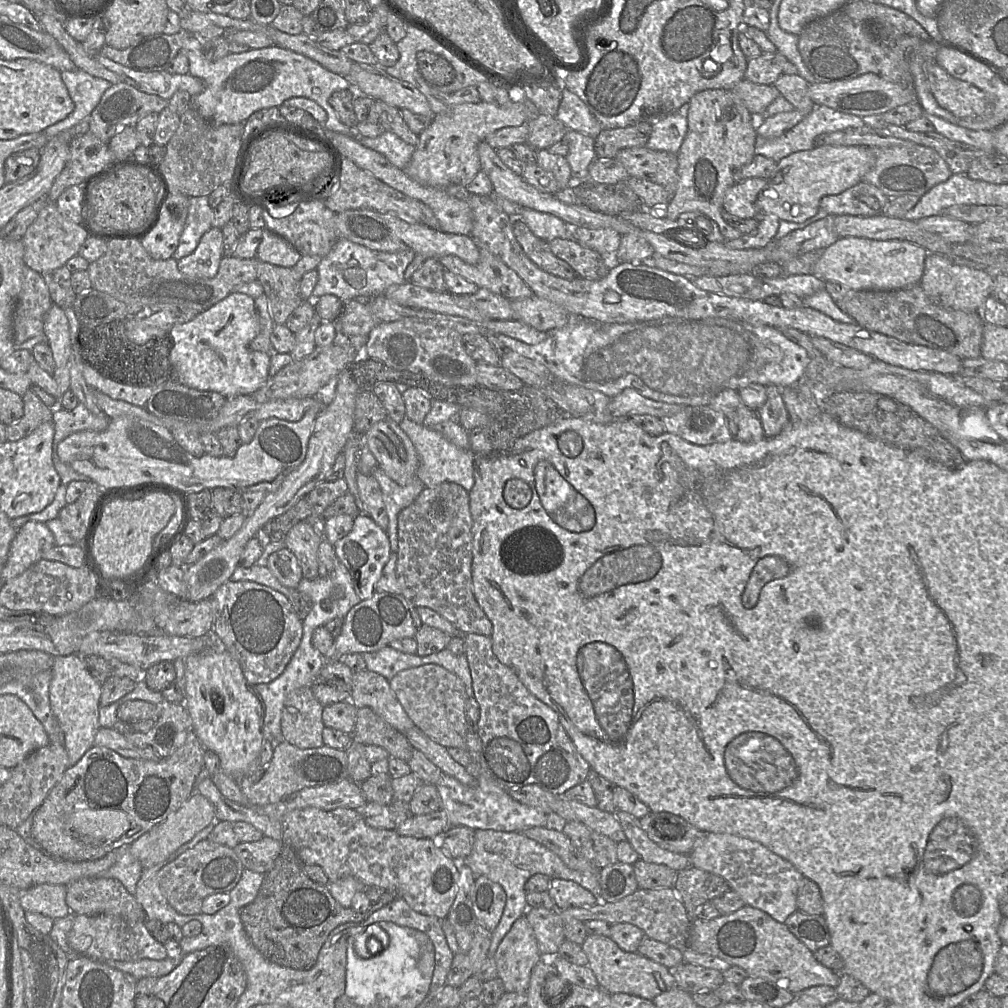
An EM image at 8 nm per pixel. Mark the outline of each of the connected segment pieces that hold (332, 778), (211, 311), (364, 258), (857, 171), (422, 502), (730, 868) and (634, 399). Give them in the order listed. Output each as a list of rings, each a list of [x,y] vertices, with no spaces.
[[[283,741],[275,746],[271,762],[250,775],[241,777],[239,786],[253,806],[265,806],[282,802],[305,788],[338,783],[348,778],[346,750],[334,749],[327,745],[300,749]]]
[[[231,292],[223,300],[198,313],[190,321],[174,325],[170,329],[168,335],[172,340],[172,349],[169,360],[174,378],[190,388],[217,392],[226,398],[254,394],[267,382],[271,361],[270,354],[250,348],[250,343],[258,335],[259,330],[260,324],[255,311],[255,299],[244,293]]]
[[[339,238],[316,268],[318,281],[311,298],[331,294],[346,302],[353,299],[368,300],[375,295],[383,294],[390,286],[406,282],[404,272],[414,256],[415,252],[411,249],[383,252],[345,238]]]
[[[816,146],[811,150],[792,153],[782,158],[767,185],[757,199],[759,215],[775,215],[780,220],[801,223],[817,214],[820,201],[828,195],[837,195],[863,181],[863,177],[875,166],[878,147],[871,146]]]
[[[454,482],[425,487],[398,515],[396,578],[401,594],[415,607],[428,607],[451,622],[458,631],[492,635],[492,623],[477,603],[472,589],[472,525],[469,492]]]
[[[707,833],[688,857],[691,866],[721,876],[746,905],[762,910],[777,922],[784,923],[798,910],[797,893],[804,876],[789,861],[757,841],[733,834]]]
[[[627,389],[611,398],[610,411],[615,419],[632,417],[639,414],[652,415],[658,418],[678,413],[684,405],[656,401],[644,397],[633,389]]]

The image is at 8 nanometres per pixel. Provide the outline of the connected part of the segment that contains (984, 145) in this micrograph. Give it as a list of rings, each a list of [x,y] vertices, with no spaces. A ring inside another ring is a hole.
[[[923,112],[923,115],[933,124],[936,132],[948,139],[974,146],[989,154],[995,154],[993,131],[971,130],[926,112]]]

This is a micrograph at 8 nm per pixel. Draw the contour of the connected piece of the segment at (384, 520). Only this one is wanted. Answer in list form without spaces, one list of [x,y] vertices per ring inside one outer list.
[[[357,474],[359,496],[364,512],[384,531],[388,529],[388,516],[380,485],[372,474]]]

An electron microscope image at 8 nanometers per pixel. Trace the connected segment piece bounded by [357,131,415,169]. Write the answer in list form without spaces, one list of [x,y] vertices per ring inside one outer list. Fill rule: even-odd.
[[[385,131],[377,137],[357,136],[359,142],[384,155],[394,166],[404,169],[410,162],[415,147],[404,142],[396,134]]]

